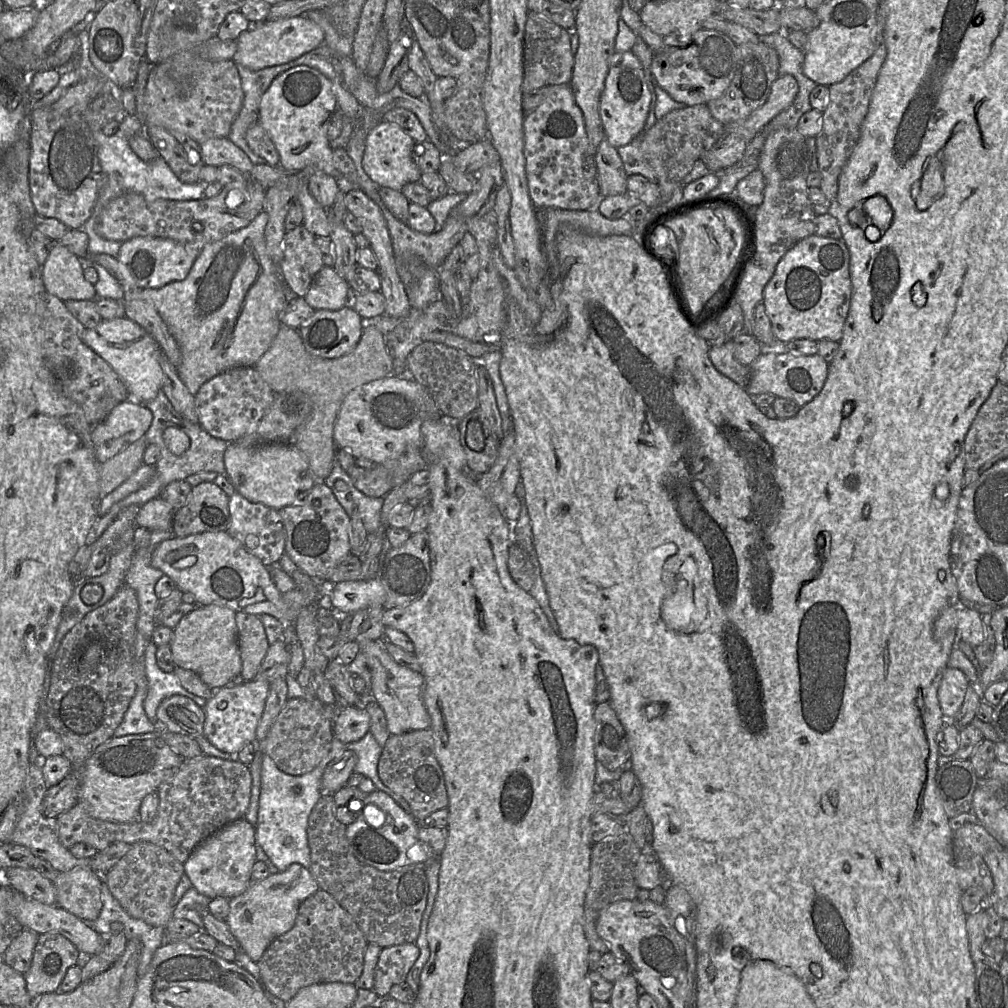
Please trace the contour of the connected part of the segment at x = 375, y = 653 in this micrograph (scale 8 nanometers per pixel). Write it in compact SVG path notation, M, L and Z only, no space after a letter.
M361 640L357 642L364 654L371 673L371 696L383 710L387 728L391 735L401 735L409 731L429 729L431 718L423 701L424 677L421 672L397 664L385 648L384 640Z

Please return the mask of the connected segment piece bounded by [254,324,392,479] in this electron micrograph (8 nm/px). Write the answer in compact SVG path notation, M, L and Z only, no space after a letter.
M281 324L269 349L254 367L274 394L300 391L311 399L312 411L295 429L290 443L305 454L315 478L325 479L336 461L338 448L333 432L343 399L356 387L384 378L392 370L392 358L383 334L374 326L362 330L361 338L351 353L335 359L324 359L306 351L297 329Z

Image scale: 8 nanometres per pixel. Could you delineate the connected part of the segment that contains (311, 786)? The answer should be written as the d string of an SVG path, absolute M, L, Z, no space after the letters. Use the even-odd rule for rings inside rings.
M333 738L328 755L315 769L301 776L285 774L278 769L269 755L259 750L256 751L254 760L248 766L252 788L250 803L244 817L255 827L256 846L258 844L263 848L279 872L286 871L295 863L310 871L310 848L307 839L309 816L322 797L322 776L328 764L347 749L348 745ZM259 788L261 788L261 793L259 793Z

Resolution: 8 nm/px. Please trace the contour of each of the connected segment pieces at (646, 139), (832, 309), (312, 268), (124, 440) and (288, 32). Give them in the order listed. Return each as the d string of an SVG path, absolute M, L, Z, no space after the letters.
M706 104L684 106L658 119L644 134L641 152L655 173L659 186L661 205L671 198L673 191L682 186L683 178L692 170L703 152L703 141L713 120Z
M816 234L786 252L764 287L762 299L777 344L793 340L840 341L852 296L849 263L849 251L842 239Z
M300 225L284 235L284 255L279 264L279 274L287 290L299 297L305 297L314 277L324 266L314 239L315 236L304 225Z
M127 399L117 405L108 416L91 431L95 457L101 464L113 458L127 446L144 437L153 420L150 409L135 400Z
M304 15L275 21L251 24L250 28L237 39L237 51L233 57L236 65L257 71L266 67L290 62L312 51L324 43L324 31L314 21Z

